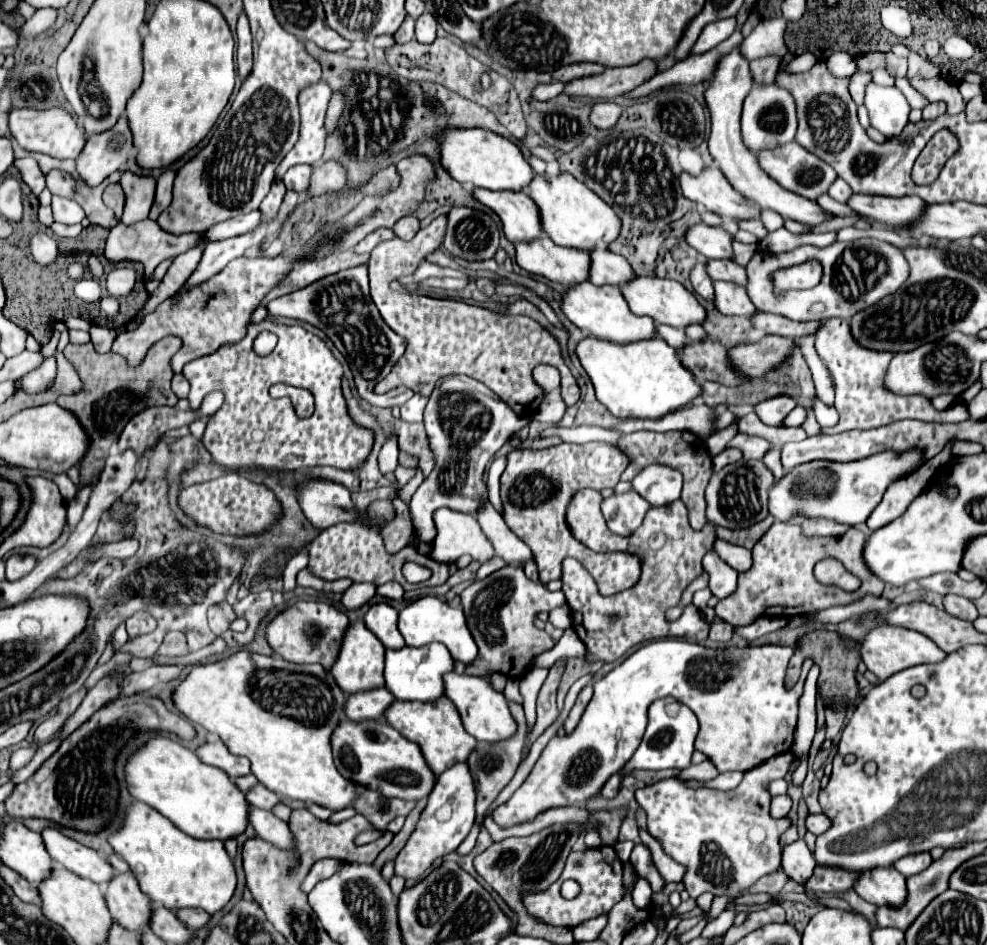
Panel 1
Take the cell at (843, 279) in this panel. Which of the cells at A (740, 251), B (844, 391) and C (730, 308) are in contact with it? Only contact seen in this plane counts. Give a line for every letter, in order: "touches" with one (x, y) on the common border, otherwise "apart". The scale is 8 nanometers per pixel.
A: touches (752, 256)
B: touches (835, 317)
C: touches (750, 299)

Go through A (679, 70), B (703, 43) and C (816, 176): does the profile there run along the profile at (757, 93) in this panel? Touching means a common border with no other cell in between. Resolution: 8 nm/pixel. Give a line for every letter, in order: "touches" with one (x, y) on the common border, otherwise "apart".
A: apart
B: apart
C: touches (775, 146)

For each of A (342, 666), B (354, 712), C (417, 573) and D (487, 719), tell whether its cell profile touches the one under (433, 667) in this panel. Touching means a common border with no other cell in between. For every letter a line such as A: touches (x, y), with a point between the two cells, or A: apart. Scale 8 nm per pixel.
A: touches (383, 667)
B: touches (390, 692)
C: apart
D: touches (442, 681)

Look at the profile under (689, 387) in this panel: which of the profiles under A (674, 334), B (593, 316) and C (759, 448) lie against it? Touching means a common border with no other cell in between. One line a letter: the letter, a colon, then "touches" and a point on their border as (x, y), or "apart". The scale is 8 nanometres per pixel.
A: touches (666, 343)
B: touches (618, 342)
C: apart

